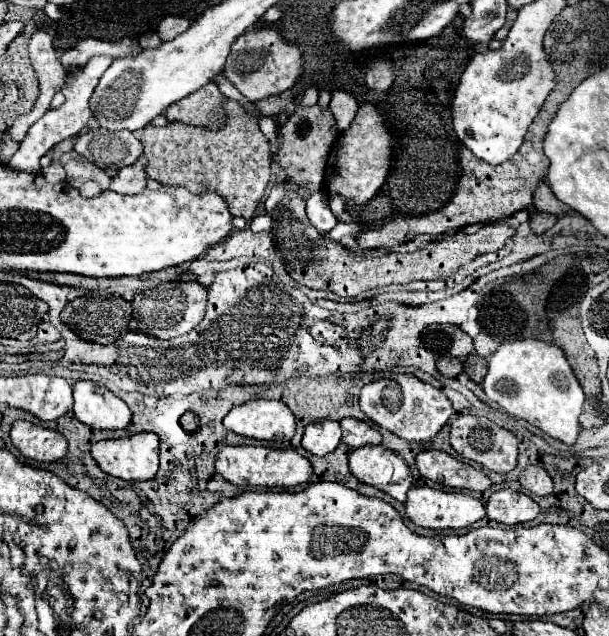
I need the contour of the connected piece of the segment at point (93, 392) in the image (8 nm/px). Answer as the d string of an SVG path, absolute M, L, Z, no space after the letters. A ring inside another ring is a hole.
M77 381L73 385L73 399L75 417L93 429L115 431L127 429L131 423L133 413L127 403L93 381Z

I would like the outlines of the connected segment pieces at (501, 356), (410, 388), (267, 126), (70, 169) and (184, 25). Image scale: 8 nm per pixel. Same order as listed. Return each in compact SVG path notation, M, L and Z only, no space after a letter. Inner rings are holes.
M517 339L503 343L489 359L489 373L481 383L489 401L495 401L509 415L529 421L553 439L573 445L579 435L579 415L585 393L573 375L563 351L541 339Z
M395 373L389 379L371 381L361 389L361 411L373 423L405 441L427 441L443 429L453 413L453 407L437 387L419 381L409 373Z
M261 117L261 131L271 143L277 143L277 123L271 117Z
M75 151L63 153L59 157L59 163L65 167L67 171L67 183L71 183L73 187L81 187L85 181L95 181L101 185L103 191L109 189L109 177L105 175L103 169L99 169L97 165L93 165L91 161L83 159L81 155L77 155Z
M165 17L165 19L159 23L157 33L159 33L159 37L161 37L163 41L171 41L171 39L175 39L177 35L185 33L185 31L189 29L189 25L191 25L191 21L185 19L185 17Z

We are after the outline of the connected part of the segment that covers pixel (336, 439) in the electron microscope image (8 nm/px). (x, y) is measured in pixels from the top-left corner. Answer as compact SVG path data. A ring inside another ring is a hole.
M319 421L307 425L301 441L303 449L319 457L333 453L339 443L341 443L341 427L337 421Z

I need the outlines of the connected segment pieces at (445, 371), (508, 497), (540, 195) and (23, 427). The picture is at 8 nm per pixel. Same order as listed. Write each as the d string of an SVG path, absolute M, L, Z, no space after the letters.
M441 357L437 361L437 371L445 377L457 377L463 371L463 363L455 357Z
M501 489L493 493L485 505L487 517L491 521L503 525L527 523L539 515L539 505L525 493L517 493L513 489Z
M539 183L535 193L533 193L533 205L539 209L539 211L545 211L545 213L553 213L553 215L567 215L567 213L573 213L571 207L563 205L559 199L555 199L553 191L549 189L547 183Z
M29 421L13 423L11 443L21 451L23 457L33 461L59 461L67 453L67 441L63 435Z

